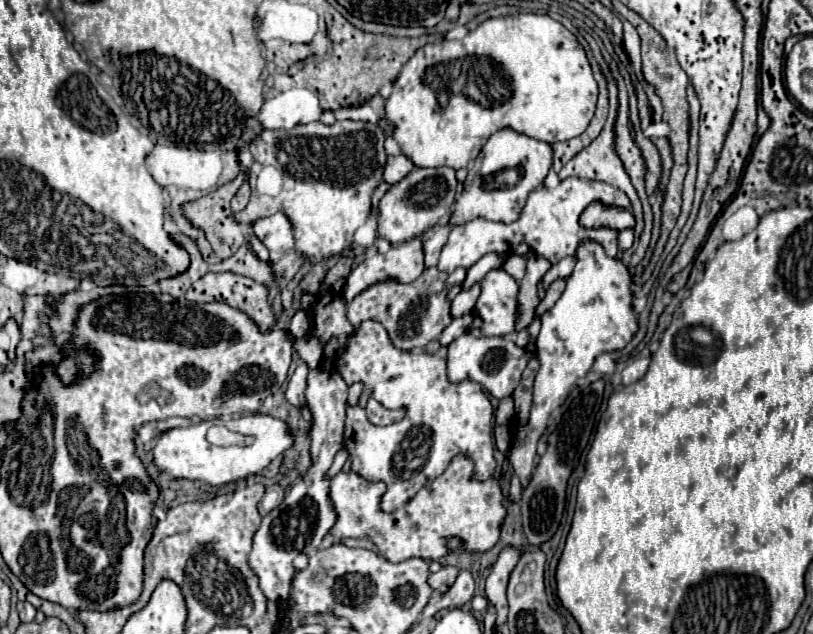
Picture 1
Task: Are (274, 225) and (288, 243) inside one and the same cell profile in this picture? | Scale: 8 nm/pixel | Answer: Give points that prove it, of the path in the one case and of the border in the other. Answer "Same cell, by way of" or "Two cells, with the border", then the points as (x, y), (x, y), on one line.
Same cell, by way of (283, 229)

